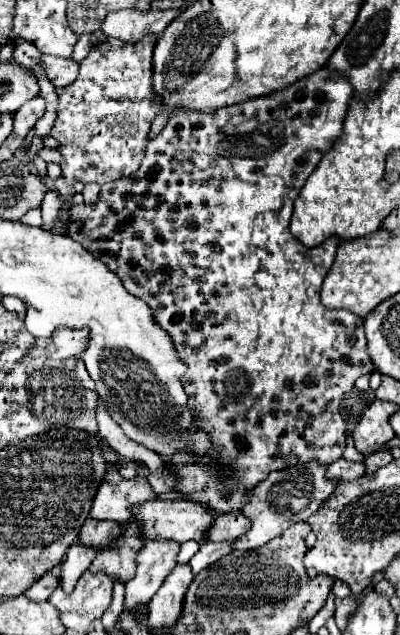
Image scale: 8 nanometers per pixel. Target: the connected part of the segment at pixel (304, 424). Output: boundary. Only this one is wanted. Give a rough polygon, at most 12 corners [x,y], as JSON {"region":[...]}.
{"region":[[354,89],[186,107],[66,233],[154,311],[234,479],[342,457],[374,365],[292,203]]}

